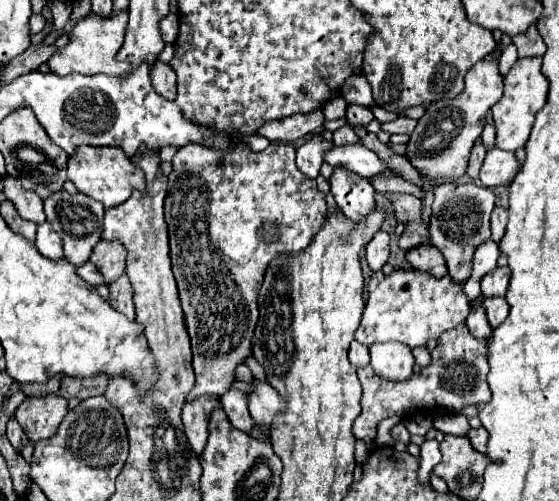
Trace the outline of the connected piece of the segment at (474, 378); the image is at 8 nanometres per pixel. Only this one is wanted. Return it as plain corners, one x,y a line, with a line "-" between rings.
459,325
439,337
437,347
431,351
431,363
421,369
421,373
415,373
409,381
389,381
373,373
373,369
361,367
357,369
359,381
363,385
363,397
361,397
361,415
357,417
353,425
353,433
357,439
369,443
377,435
377,423
385,417
393,415
411,415
419,407
433,409
433,407
445,407
453,411
461,411
467,405
481,405
489,401
491,391
487,385
487,339
481,341
473,337
467,329
467,325

